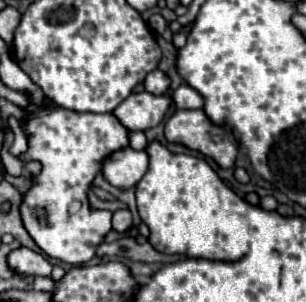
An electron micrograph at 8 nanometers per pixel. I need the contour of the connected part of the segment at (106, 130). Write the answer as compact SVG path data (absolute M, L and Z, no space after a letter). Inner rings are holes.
M51 100L41 106L29 104L27 110L31 110L31 118L27 120L27 126L23 126L23 132L27 134L29 150L21 160L39 160L43 168L33 180L33 188L23 198L23 224L49 258L81 266L95 256L95 248L112 229L113 213L91 210L87 190L91 180L101 172L101 160L107 154L129 146L127 128L113 114L79 114L59 108Z

